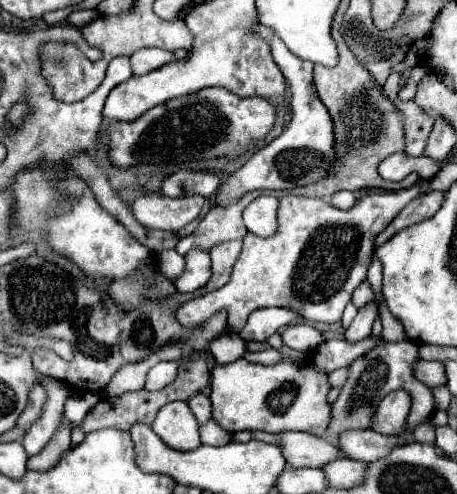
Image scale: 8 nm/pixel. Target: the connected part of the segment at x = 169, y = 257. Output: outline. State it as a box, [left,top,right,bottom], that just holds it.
[157,249,185,281]

